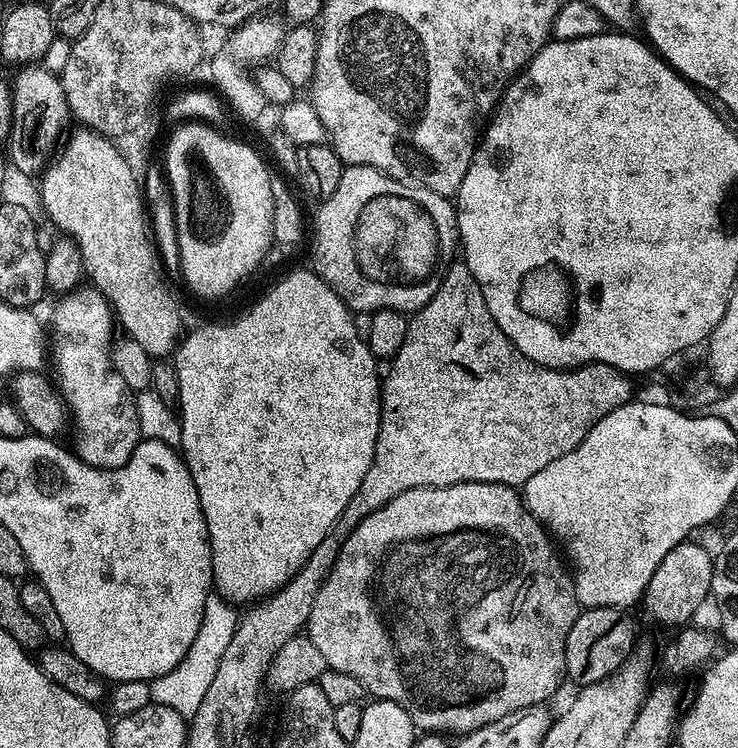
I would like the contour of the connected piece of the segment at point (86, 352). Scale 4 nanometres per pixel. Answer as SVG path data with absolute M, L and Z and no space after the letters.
M91 286L81 287L69 293L56 308L50 324L50 340L56 343L56 366L60 374L58 388L64 398L64 403L74 415L74 424L80 430L80 442L74 446L74 451L81 460L95 468L120 468L130 458L142 437L139 430L138 414L135 399L122 378L112 368L110 347L114 342L114 313L108 306L103 294Z

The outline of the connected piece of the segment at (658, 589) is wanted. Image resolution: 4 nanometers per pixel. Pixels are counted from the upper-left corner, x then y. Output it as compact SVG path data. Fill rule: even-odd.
M685 542L674 546L658 570L654 570L654 578L646 586L644 595L638 605L639 611L644 611L644 616L652 624L665 624L666 627L675 629L684 626L688 620L704 604L704 599L709 599L712 591L712 561L713 553L707 552L700 544Z

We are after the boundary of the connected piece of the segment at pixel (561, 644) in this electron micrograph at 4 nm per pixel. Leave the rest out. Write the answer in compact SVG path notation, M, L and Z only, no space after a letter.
M458 484L445 488L411 488L362 518L356 529L343 537L340 556L334 562L322 590L318 590L318 598L314 598L314 610L310 610L306 625L308 639L318 646L331 671L358 678L369 697L389 700L402 706L417 729L424 732L472 732L492 724L498 718L547 703L546 700L564 682L566 638L582 611L577 602L576 584L571 571L566 566L564 568L563 559L558 555L544 525L528 513L519 491L509 491L512 492L509 496L503 496L500 490L493 491L496 493L488 504L489 516L460 512L460 492L462 488Z

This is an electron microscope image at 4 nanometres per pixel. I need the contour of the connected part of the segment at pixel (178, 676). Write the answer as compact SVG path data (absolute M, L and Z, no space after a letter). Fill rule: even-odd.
M212 592L206 600L203 608L202 623L195 641L191 644L185 658L178 667L164 676L151 681L152 702L179 712L180 716L191 718L201 706L206 698L206 693L210 690L210 685L214 682L214 675L218 672L218 665L222 662L222 657L226 654L226 649L230 646L230 641L237 629L239 613L237 609L226 598L219 593Z

